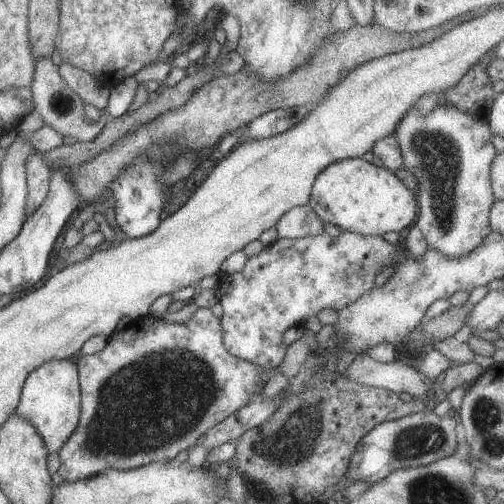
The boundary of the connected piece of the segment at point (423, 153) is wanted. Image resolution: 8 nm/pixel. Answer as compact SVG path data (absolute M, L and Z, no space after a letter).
M412 105L405 116L395 126L393 135L403 158L403 170L411 172L416 179L415 195L417 218L415 226L423 234L429 248L437 250L445 258L459 258L471 252L492 230L489 228L488 214L495 196L491 192L491 162L497 156L491 136L491 128L485 118L475 118L471 112L461 112L455 106L435 106L425 116Z

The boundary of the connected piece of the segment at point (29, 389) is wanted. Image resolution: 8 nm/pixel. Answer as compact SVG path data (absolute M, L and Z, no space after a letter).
M74 359L51 360L34 370L22 390L18 415L29 420L45 439L50 452L59 452L76 432L81 420L80 370Z

